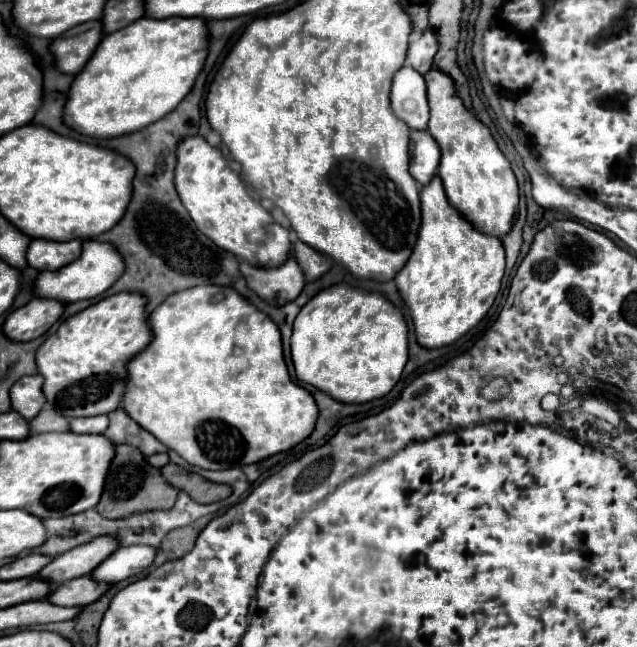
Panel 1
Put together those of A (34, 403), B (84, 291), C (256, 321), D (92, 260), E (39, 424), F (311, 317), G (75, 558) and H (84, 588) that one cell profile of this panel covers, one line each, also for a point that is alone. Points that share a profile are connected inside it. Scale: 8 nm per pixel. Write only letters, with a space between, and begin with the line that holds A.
A
B D
C
E
F
G
H

